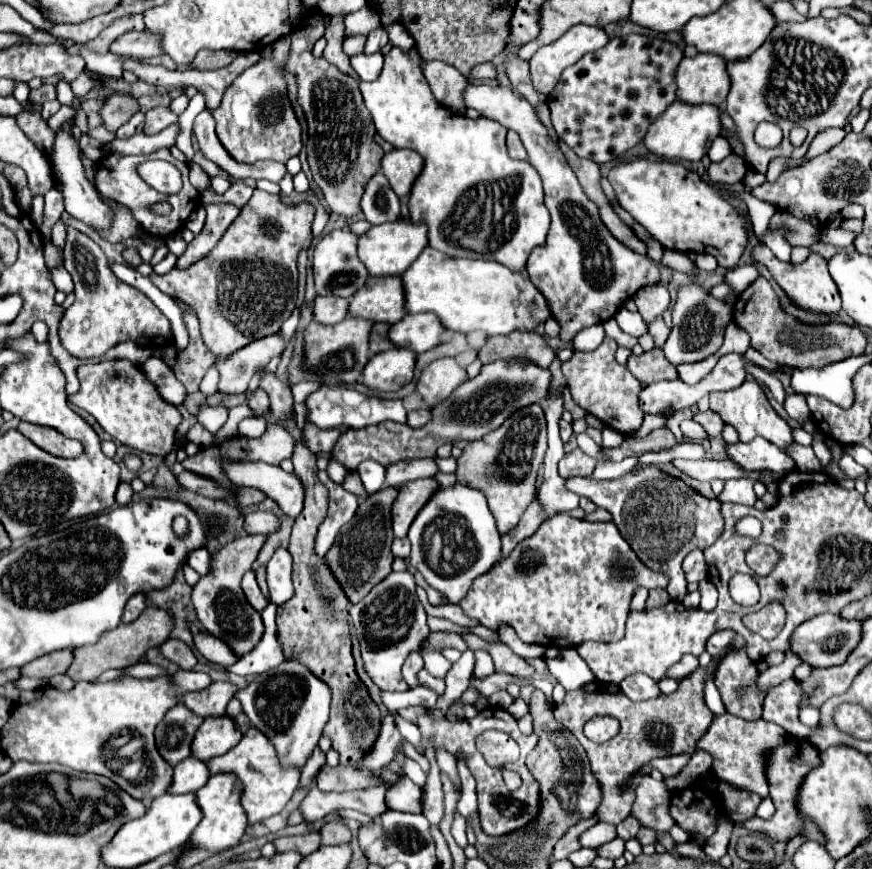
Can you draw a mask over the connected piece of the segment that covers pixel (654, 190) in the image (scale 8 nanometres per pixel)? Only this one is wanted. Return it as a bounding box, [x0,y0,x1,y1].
[608,158,750,270]

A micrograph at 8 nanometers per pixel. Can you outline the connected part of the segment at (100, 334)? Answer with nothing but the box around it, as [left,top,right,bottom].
[60,228,172,360]

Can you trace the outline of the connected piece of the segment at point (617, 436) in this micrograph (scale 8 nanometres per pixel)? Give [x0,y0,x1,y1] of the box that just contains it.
[602,428,624,448]

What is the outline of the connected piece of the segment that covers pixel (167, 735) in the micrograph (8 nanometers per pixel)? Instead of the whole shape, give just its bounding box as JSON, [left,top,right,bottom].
[156,704,204,766]

